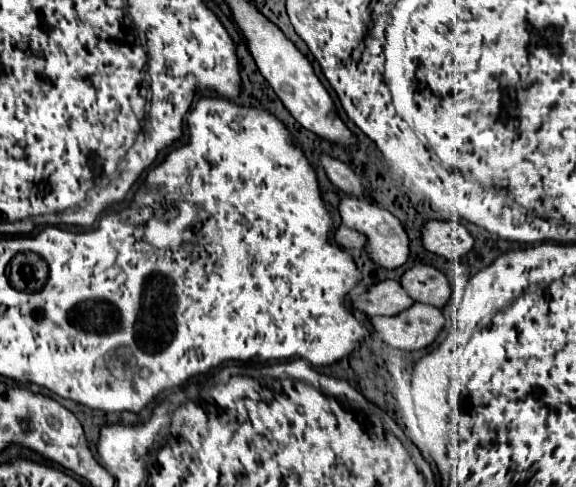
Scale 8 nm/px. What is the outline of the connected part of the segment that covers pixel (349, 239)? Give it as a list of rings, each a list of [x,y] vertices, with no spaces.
[[[340,227],[336,233],[334,233],[334,239],[340,247],[344,249],[364,249],[364,243],[368,243],[364,239],[364,235],[358,235],[358,231],[352,231],[348,227]]]

